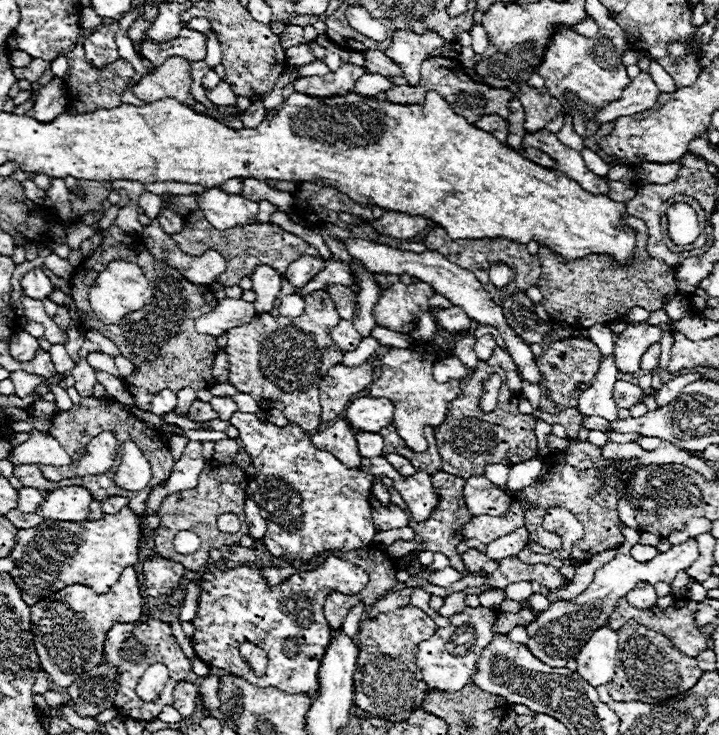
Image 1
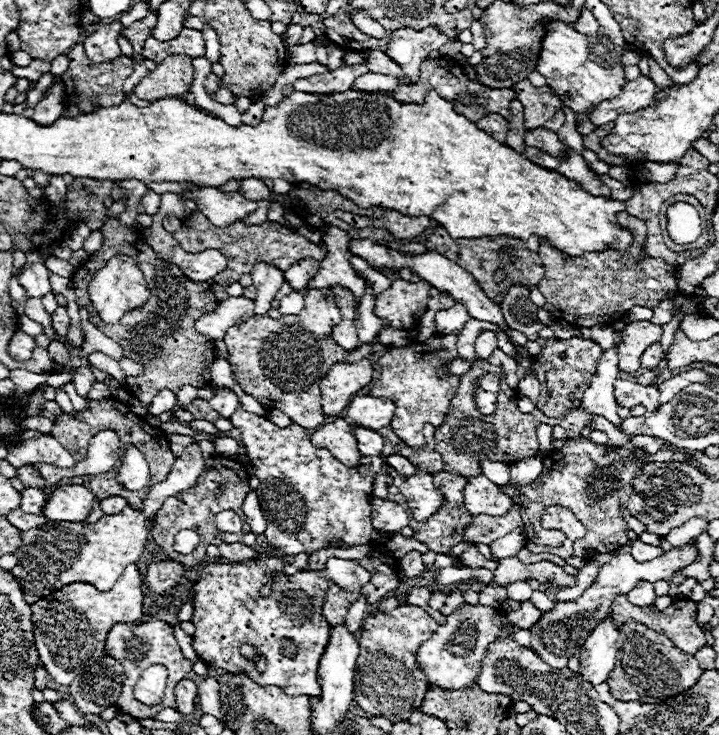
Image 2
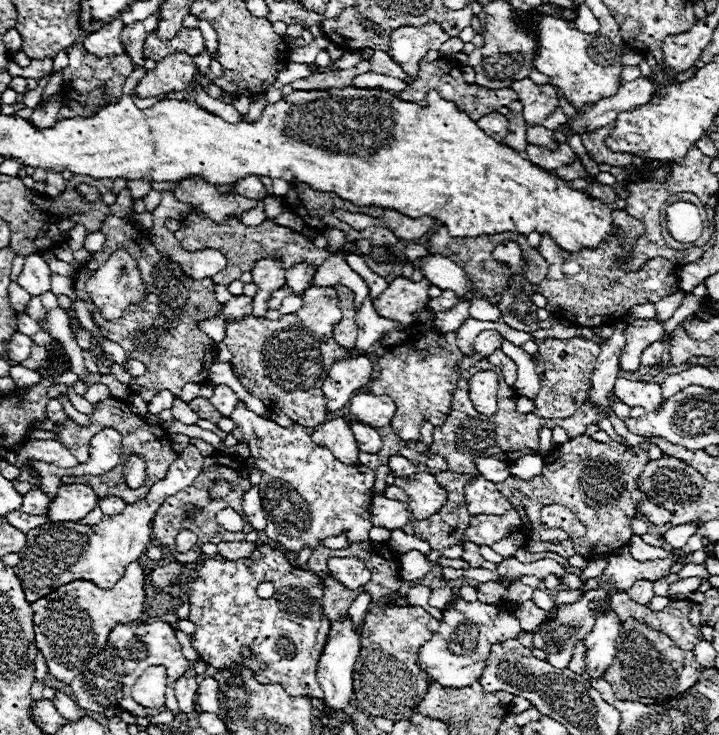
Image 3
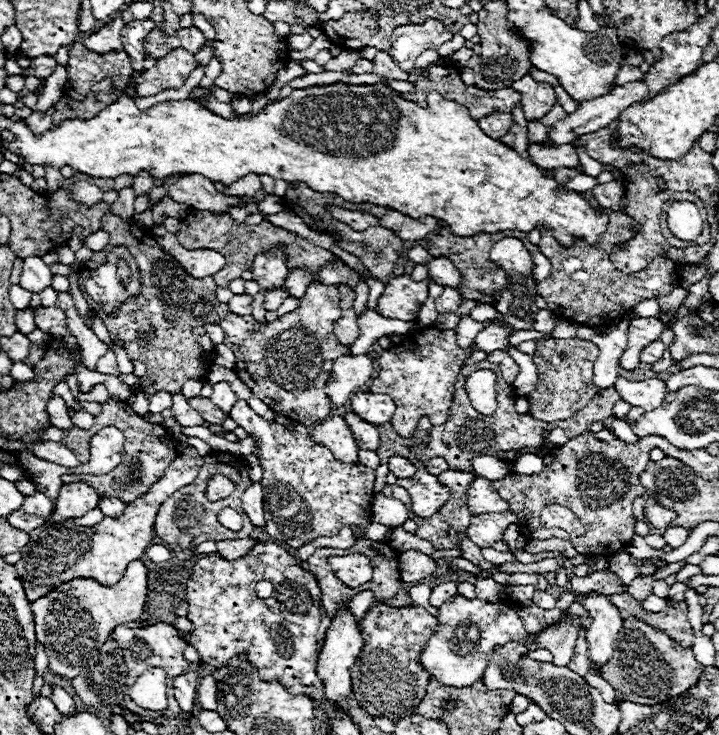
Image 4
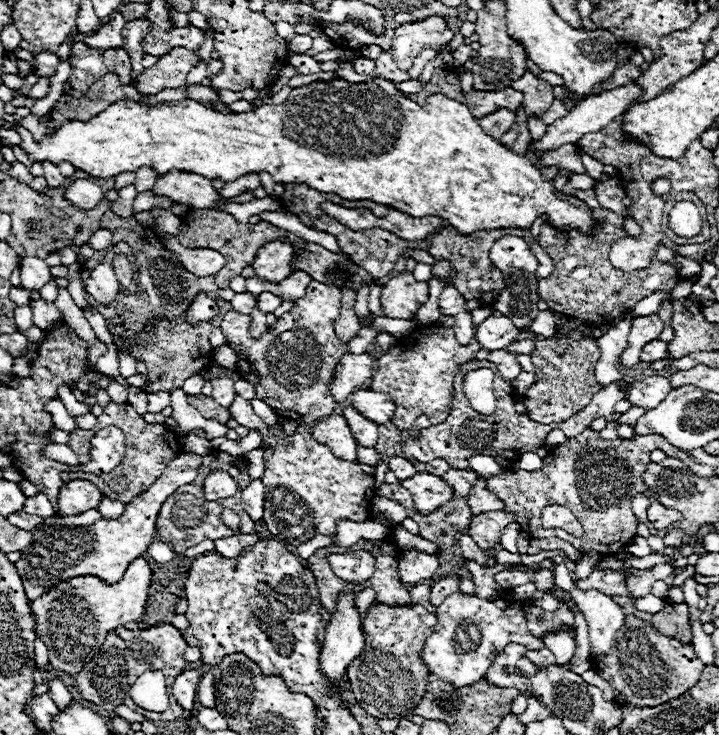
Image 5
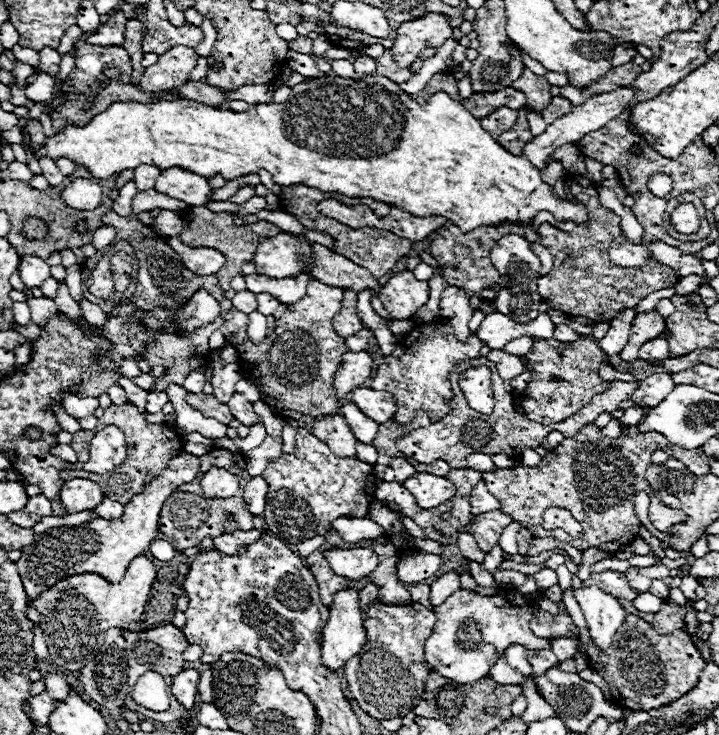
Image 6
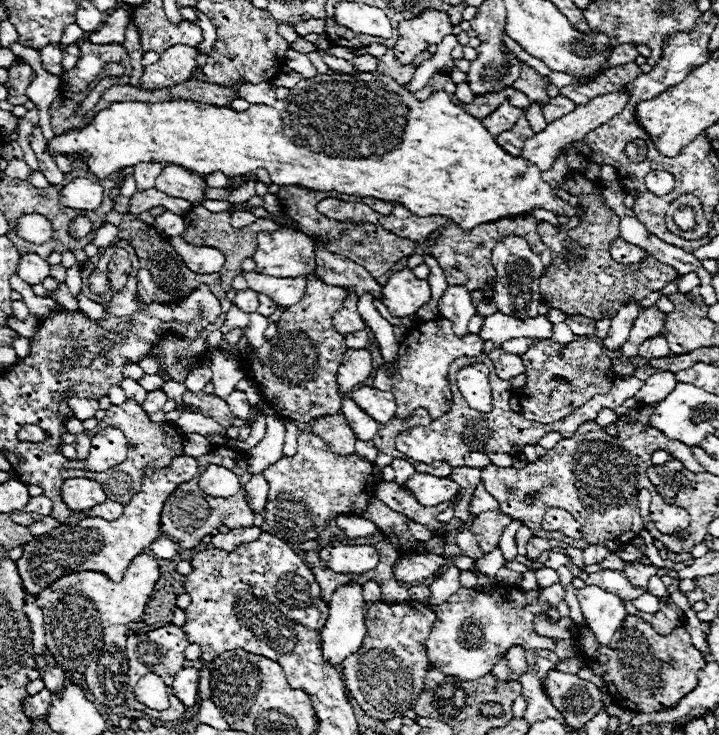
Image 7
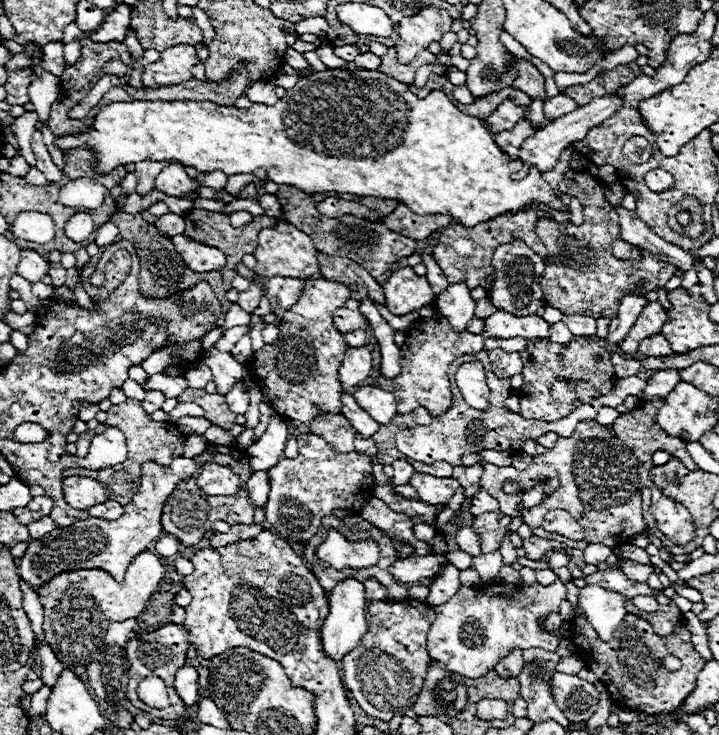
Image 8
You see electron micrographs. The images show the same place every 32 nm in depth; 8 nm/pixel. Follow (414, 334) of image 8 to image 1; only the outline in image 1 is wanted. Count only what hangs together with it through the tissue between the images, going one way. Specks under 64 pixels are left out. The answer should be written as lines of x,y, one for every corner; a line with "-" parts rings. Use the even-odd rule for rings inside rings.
428,342
428,344
422,344
422,346
398,348
398,350
391,347
386,356
380,360
382,362
380,378
374,380
372,388
370,388
370,396
388,398
396,406
392,424
396,426
396,430
398,430
400,438
406,442
406,446
412,448
414,452
424,452
428,448
428,442
424,438
424,428
426,426
438,428
438,424
442,424
442,420
446,418
450,402
460,392
460,382
458,380
438,384
432,378
434,360
438,356
446,354
446,352
454,352
454,344
434,346
432,342

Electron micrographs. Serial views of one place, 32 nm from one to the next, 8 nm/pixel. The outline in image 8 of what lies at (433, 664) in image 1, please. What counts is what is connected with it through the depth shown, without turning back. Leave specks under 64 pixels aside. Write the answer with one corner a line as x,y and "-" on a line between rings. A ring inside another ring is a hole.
556,580
550,586
534,584
524,588
522,584
494,582
486,588
462,586
446,604
432,606
436,622
428,636
428,654
442,664
446,672
460,674
464,678
480,678
486,670
494,668
502,656
512,648
558,648
558,638
542,634
538,630
538,618
546,618
550,612
558,612
558,604
566,598
566,586

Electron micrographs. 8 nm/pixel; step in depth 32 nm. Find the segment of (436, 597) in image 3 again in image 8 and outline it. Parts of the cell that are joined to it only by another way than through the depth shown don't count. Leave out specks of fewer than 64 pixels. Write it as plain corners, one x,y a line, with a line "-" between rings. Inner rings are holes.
452,564
444,566
444,570
430,584
430,594
428,594
430,606
444,604
458,592
458,588
462,586
460,580
458,580
458,574
460,574
460,570
456,566
452,566

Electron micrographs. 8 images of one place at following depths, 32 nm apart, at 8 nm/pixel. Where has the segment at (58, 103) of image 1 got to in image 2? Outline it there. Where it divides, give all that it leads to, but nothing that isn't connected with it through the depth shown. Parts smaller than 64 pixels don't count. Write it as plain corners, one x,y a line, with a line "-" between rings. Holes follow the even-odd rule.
56,82
54,86
50,86
50,90
46,90
40,98
40,102
34,106
34,116
32,120
46,126
52,124
64,108
64,84

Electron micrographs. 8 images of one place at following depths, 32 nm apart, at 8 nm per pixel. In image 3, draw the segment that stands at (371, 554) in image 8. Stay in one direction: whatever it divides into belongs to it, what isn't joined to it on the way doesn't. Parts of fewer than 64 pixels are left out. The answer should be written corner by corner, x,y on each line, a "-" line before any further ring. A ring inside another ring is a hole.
328,558
328,570
346,588
358,590
370,580
370,570
358,558

